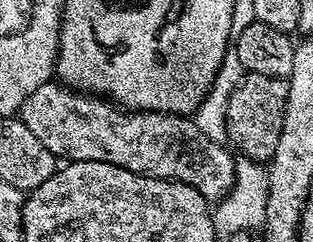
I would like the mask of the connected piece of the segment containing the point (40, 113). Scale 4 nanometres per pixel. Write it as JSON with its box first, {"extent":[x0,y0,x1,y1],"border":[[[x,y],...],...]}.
{"extent":[18,81,236,201],"border":[[[49,81],[26,97],[18,117],[60,161],[106,161],[130,169],[130,173],[182,181],[182,185],[198,189],[209,201],[225,199],[236,180],[233,152],[223,142],[202,133],[195,118],[187,115],[117,109],[99,95],[74,91],[59,81]]]}

